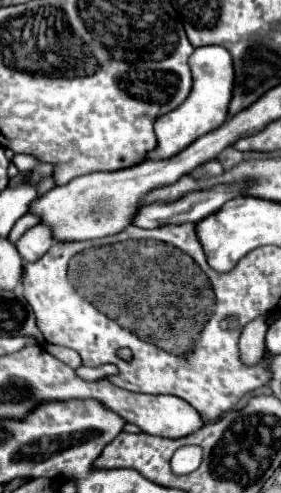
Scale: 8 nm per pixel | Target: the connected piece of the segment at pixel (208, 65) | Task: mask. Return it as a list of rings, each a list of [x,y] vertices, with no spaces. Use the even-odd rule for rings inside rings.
[[[206,45],[202,49],[194,49],[188,59],[188,65],[192,71],[190,95],[174,111],[156,119],[154,129],[158,137],[158,147],[150,153],[150,159],[168,159],[180,153],[198,137],[218,129],[228,119],[228,105],[234,89],[234,67],[230,53],[220,45]]]

